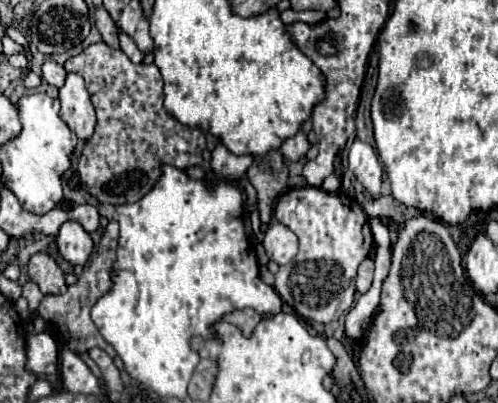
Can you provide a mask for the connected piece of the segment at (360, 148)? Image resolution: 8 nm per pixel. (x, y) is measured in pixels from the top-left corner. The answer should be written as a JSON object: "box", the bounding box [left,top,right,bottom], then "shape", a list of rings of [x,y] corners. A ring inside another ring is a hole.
{"box":[348,138,382,198],"shape":[[[358,138],[352,142],[348,152],[350,170],[354,176],[362,182],[362,186],[376,198],[380,196],[380,184],[382,184],[382,164],[378,162],[378,156],[370,144],[360,142]]]}

